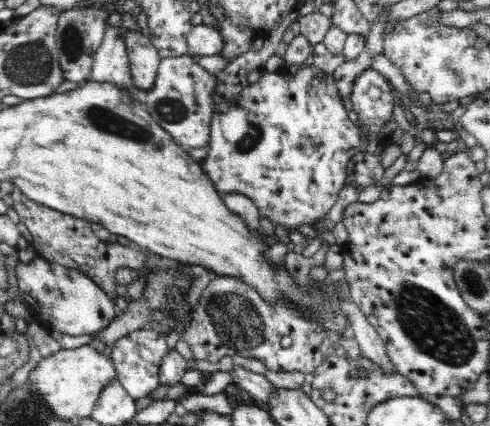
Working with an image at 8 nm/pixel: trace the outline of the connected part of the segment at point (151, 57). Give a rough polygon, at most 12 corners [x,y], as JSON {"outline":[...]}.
{"outline":[[122,33],[133,83],[155,81],[160,56],[146,34]]}

